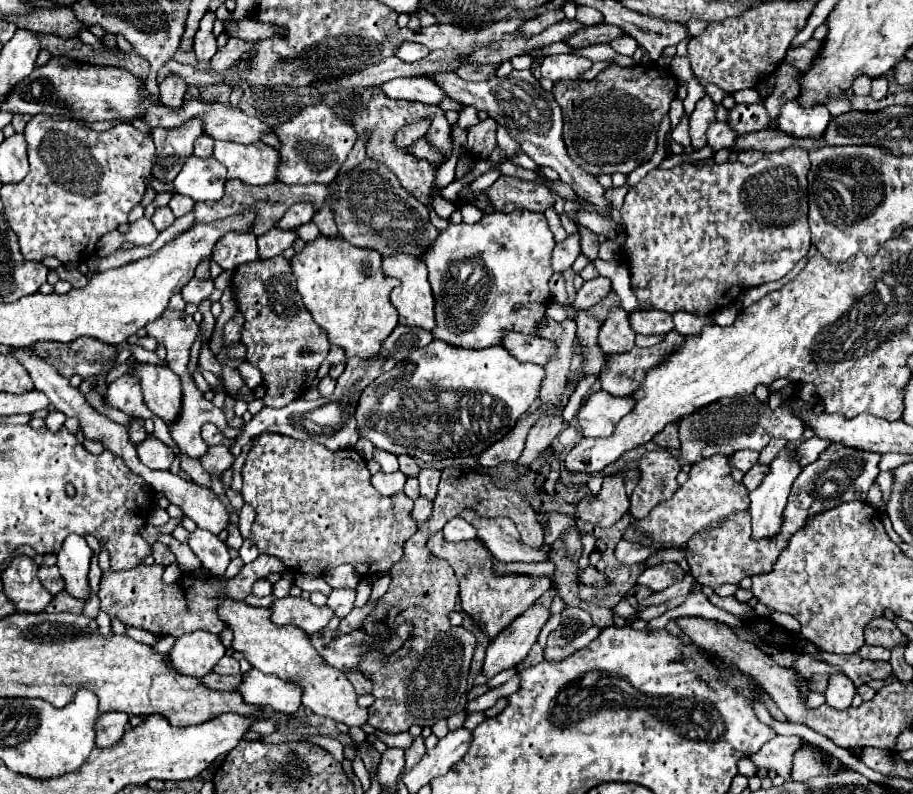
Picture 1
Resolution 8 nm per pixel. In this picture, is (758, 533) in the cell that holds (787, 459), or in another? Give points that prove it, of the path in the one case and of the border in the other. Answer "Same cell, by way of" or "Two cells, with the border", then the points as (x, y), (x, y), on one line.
Same cell, by way of (761, 522)

